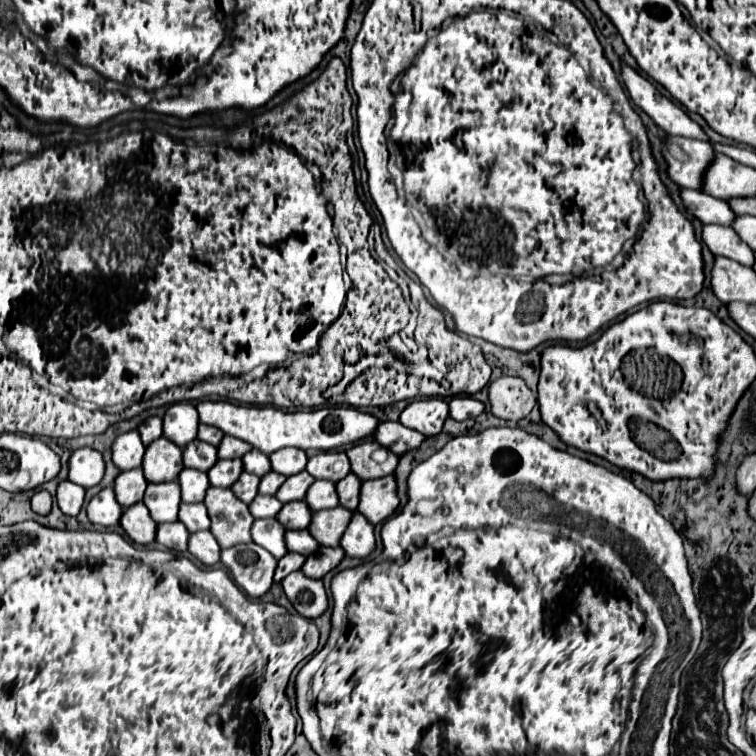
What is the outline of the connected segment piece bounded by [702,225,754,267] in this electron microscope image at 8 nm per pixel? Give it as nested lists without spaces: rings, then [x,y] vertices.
[[[704,225],[702,239],[714,255],[734,259],[734,261],[748,265],[748,267],[754,265],[754,251],[750,247],[746,247],[746,243],[742,243],[742,239],[738,239],[738,233],[732,227]]]

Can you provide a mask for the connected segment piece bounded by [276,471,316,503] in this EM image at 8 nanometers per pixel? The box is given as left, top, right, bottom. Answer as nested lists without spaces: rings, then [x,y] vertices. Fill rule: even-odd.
[[[300,471],[298,475],[292,475],[286,479],[286,483],[280,487],[280,491],[276,493],[276,497],[282,501],[282,503],[288,503],[288,501],[300,501],[304,499],[304,495],[308,493],[310,485],[314,483],[316,479],[308,473],[308,471]]]

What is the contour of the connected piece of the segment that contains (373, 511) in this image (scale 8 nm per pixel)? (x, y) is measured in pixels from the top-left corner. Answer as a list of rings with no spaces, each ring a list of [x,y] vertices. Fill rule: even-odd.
[[[382,477],[382,479],[372,479],[362,483],[358,511],[372,525],[378,525],[380,521],[388,519],[398,509],[398,505],[400,505],[400,499],[396,493],[394,477]]]

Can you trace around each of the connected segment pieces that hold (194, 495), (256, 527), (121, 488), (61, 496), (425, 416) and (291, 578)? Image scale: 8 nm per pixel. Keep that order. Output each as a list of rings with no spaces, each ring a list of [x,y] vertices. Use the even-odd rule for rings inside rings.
[[[184,469],[178,477],[178,483],[182,487],[184,503],[202,503],[202,499],[206,497],[206,489],[210,487],[208,475],[198,469]]]
[[[256,519],[252,525],[252,541],[270,551],[276,559],[282,559],[286,551],[286,527],[278,523],[278,519]]]
[[[140,467],[124,471],[116,477],[116,483],[114,483],[116,499],[126,509],[126,507],[142,501],[142,495],[144,495],[146,487],[148,487],[148,481],[144,479],[144,473],[142,473]]]
[[[62,481],[58,485],[58,493],[56,493],[56,503],[62,509],[64,515],[76,517],[84,505],[84,489],[74,485],[72,481]]]
[[[420,399],[402,411],[402,423],[426,437],[438,435],[448,417],[448,403],[442,399]]]
[[[302,571],[290,573],[282,581],[282,587],[294,609],[306,619],[316,619],[328,609],[328,595],[324,583],[302,575]]]

